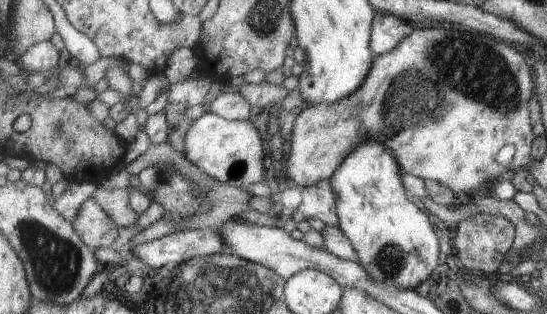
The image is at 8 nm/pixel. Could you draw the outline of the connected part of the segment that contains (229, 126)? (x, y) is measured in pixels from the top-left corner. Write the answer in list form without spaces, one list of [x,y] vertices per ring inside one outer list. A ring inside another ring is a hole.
[[[208,110],[193,121],[192,129],[185,138],[185,157],[201,171],[229,186],[249,186],[264,182],[265,148],[259,130],[251,120],[230,121]]]

